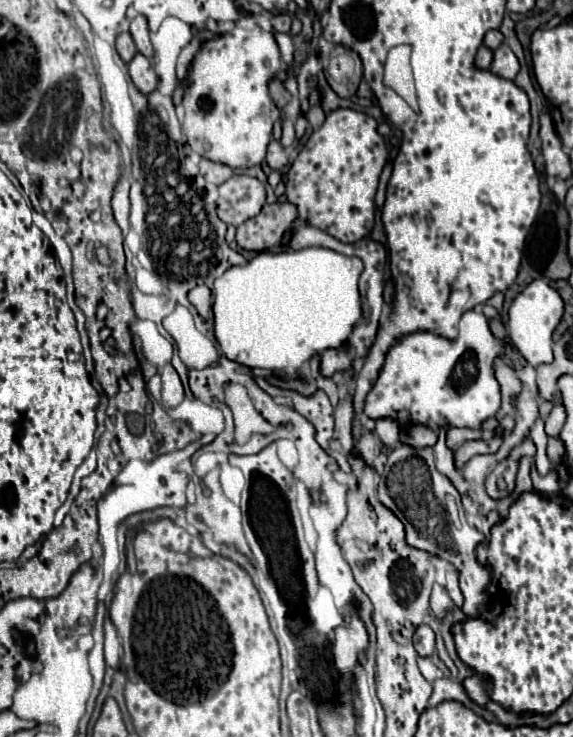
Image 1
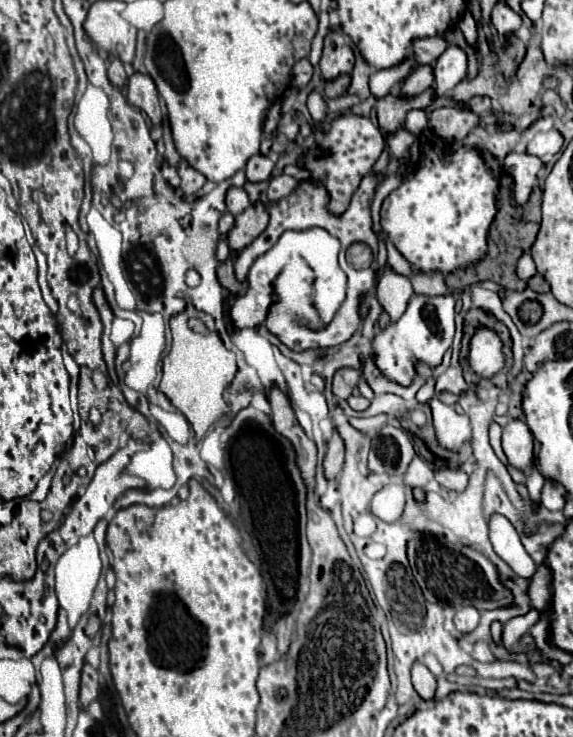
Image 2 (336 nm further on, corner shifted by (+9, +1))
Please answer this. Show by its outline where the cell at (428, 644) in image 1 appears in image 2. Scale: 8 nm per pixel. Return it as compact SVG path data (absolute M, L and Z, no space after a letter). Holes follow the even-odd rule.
M415 662L413 668L411 668L411 676L413 676L413 686L415 690L419 692L419 696L427 702L433 700L433 694L435 694L435 676L429 672L429 668L421 662Z

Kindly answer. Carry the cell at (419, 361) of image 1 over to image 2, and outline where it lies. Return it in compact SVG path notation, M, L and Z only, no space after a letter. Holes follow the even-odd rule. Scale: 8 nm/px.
M413 296L405 314L383 328L373 338L373 362L379 372L399 386L411 386L417 376L417 362L425 362L431 368L437 368L443 362L445 352L451 348L455 336L455 298L453 296Z

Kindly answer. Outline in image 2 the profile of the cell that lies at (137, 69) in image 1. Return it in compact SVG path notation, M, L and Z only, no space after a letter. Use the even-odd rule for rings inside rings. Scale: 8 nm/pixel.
M135 72L127 80L125 94L127 94L127 102L141 108L141 110L145 110L153 124L161 124L163 112L161 112L159 94L157 94L157 88L155 88L155 82L153 82L151 76Z

